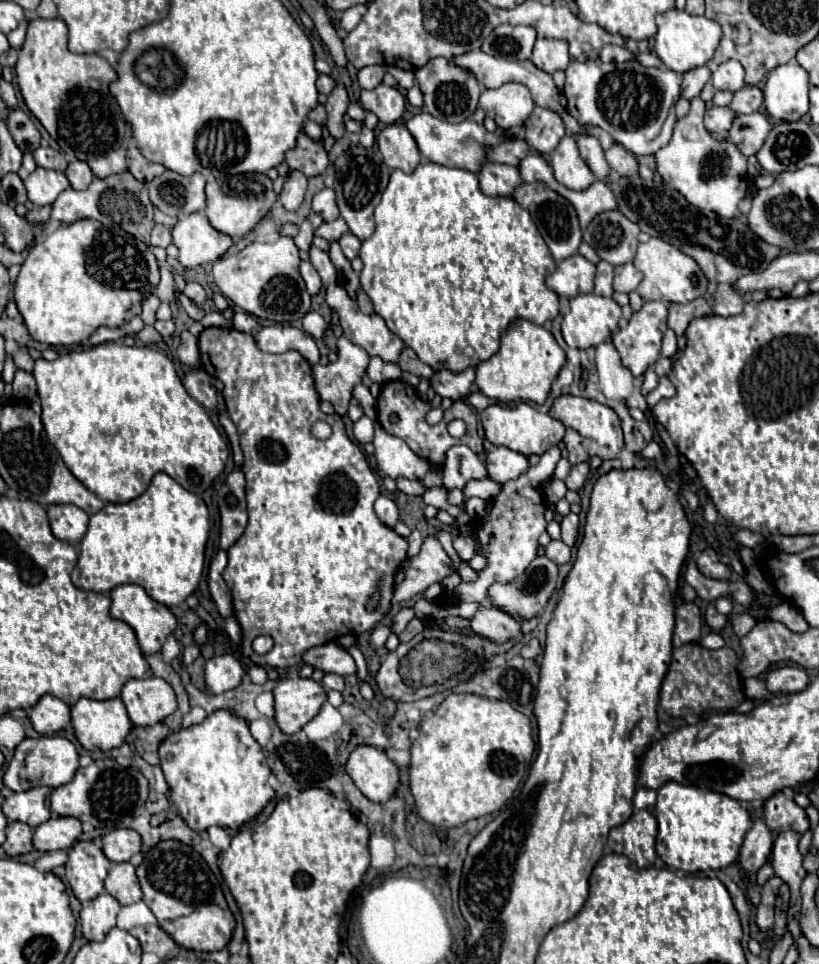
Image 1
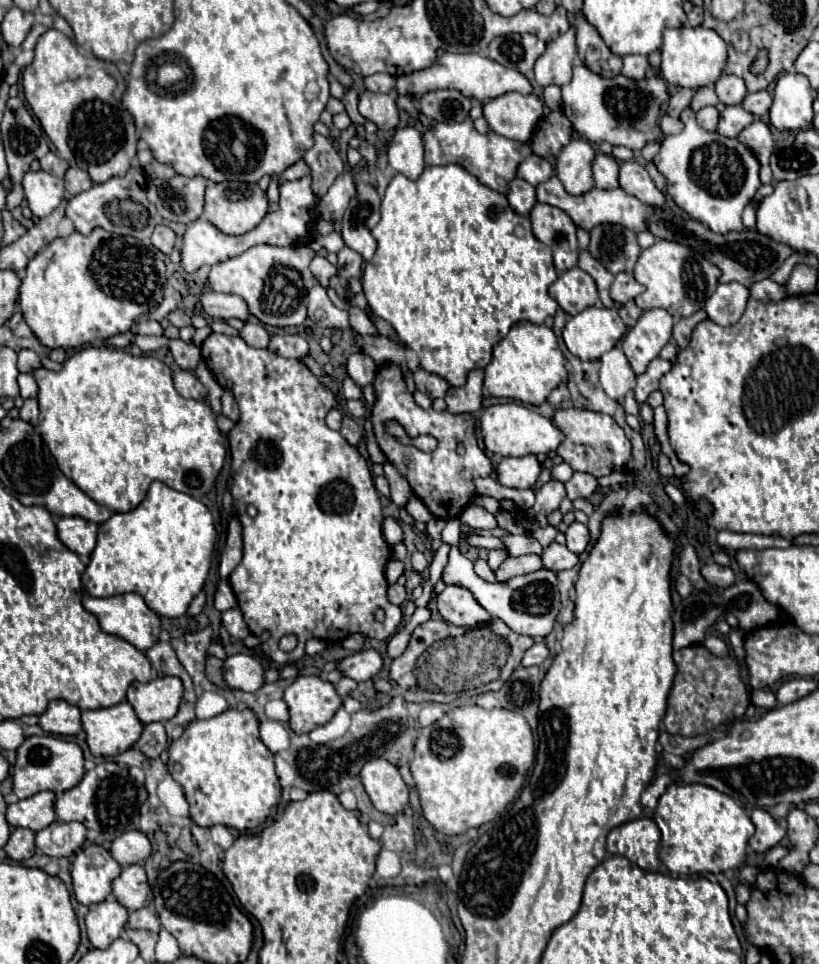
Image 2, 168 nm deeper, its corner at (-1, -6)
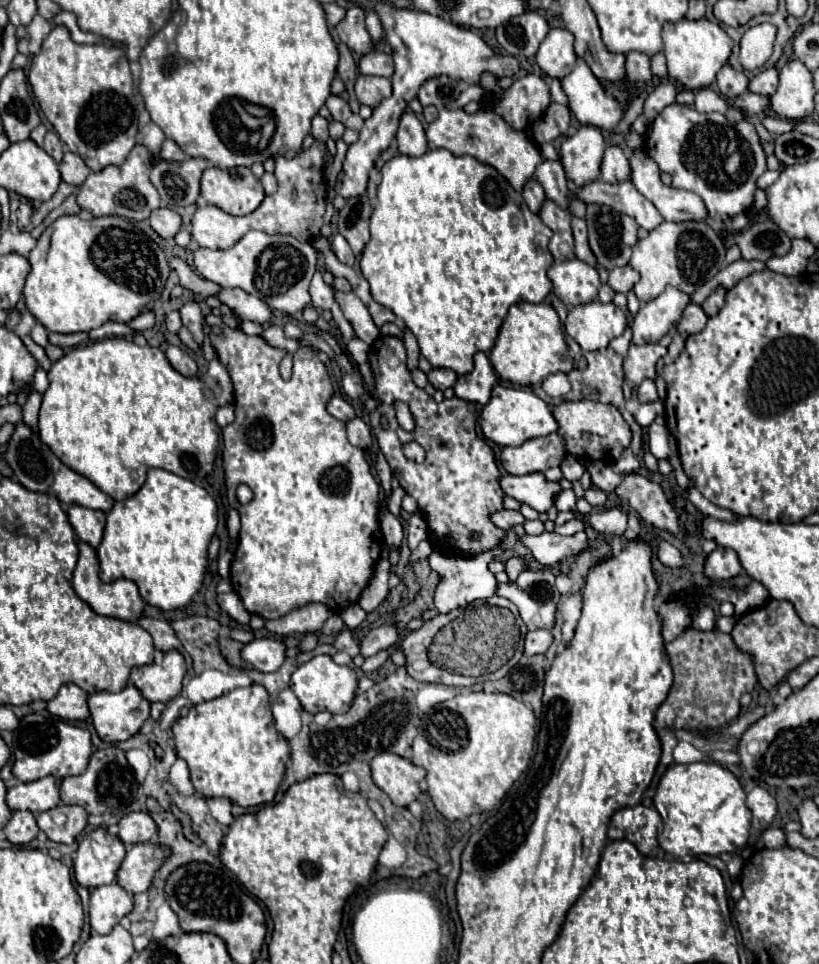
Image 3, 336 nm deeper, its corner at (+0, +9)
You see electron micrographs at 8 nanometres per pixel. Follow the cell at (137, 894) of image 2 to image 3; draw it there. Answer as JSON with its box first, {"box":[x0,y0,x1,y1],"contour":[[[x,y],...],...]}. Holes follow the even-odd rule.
{"box":[116,844,166,894],"contour":[[[134,844],[128,848],[126,858],[120,864],[116,882],[132,894],[142,894],[150,888],[154,872],[166,858],[166,848],[158,844]]]}

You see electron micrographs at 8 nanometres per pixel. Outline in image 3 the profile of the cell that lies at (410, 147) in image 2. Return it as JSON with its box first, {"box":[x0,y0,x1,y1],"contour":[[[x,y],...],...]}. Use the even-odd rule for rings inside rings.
{"box":[396,112,426,156],"contour":[[[404,112],[398,124],[396,132],[398,140],[398,152],[406,156],[422,156],[426,148],[426,136],[424,136],[424,126],[416,118],[414,112]]]}

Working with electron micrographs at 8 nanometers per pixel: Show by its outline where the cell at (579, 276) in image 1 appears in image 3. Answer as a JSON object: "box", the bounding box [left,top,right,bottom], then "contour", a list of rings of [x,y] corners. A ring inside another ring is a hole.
{"box":[548,258,600,306],"contour":[[[578,258],[552,264],[548,278],[554,284],[554,294],[568,306],[586,304],[598,296],[600,278],[596,268]]]}

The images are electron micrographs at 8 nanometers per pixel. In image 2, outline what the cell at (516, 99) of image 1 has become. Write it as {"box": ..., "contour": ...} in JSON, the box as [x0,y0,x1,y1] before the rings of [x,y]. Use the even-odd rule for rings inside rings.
{"box":[483,93,543,143],"contour":[[[505,93],[485,103],[483,117],[497,135],[525,143],[543,117],[543,103],[535,93]]]}

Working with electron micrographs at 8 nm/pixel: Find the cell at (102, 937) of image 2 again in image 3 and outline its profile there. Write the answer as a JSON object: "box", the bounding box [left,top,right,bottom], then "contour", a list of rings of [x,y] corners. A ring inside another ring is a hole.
{"box":[90,882,132,934],"contour":[[[116,882],[90,890],[90,926],[98,934],[108,934],[128,912],[132,912],[132,896]]]}

